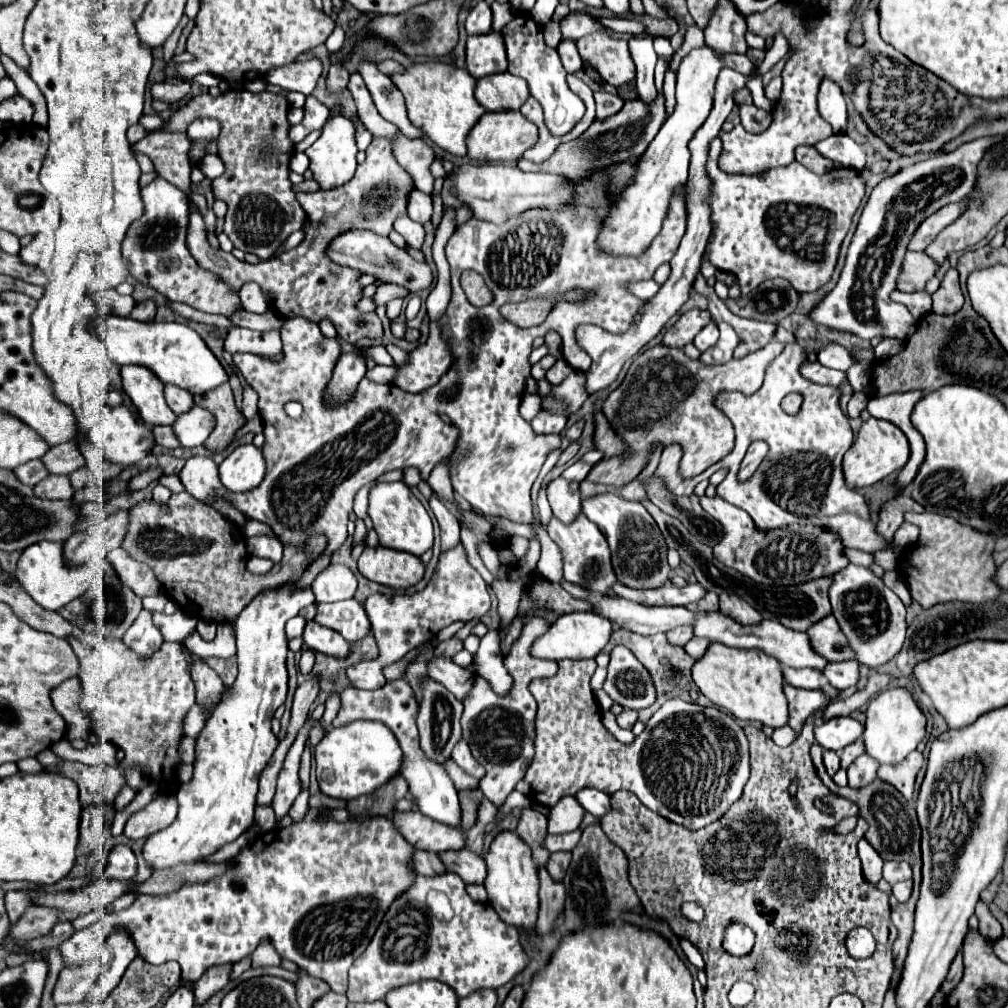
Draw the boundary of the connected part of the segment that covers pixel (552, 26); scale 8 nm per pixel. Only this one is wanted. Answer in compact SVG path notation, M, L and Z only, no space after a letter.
M548 22L544 26L544 38L546 38L546 44L556 48L558 42L560 42L560 24L558 22Z

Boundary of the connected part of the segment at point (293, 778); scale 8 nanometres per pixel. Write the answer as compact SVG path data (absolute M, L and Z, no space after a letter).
M304 724L304 728L298 732L298 738L294 740L282 772L278 774L278 788L276 788L276 796L274 796L274 812L276 812L276 820L280 820L284 814L288 814L292 802L298 798L298 794L302 792L302 780L300 780L300 760L302 760L302 752L304 752L304 742L308 740L308 730L310 726Z

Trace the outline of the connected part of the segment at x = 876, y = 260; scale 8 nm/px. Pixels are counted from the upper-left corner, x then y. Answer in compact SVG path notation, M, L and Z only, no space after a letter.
M984 136L958 146L954 152L932 156L900 170L894 176L884 178L872 190L864 206L860 224L848 248L846 266L836 288L804 316L818 324L848 330L862 336L864 340L870 340L878 334L886 338L908 340L916 330L916 320L904 308L904 304L894 304L890 300L890 294L896 290L898 276L902 272L908 242L930 214L938 212L950 202L960 202L970 196L974 184L978 182L978 164L986 154L986 148L990 148L990 144L998 144L998 140L1002 140L1002 136Z

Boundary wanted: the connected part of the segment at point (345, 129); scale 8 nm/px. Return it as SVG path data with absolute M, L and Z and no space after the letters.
M332 116L326 120L320 138L306 150L310 158L310 170L314 172L314 180L322 186L322 190L332 190L346 184L356 170L356 126L350 118Z

